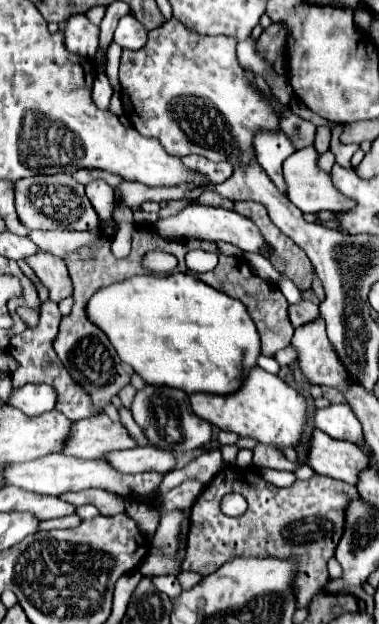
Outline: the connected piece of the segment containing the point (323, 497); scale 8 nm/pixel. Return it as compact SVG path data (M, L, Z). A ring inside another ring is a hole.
M226 466L206 484L204 492L192 506L186 560L182 570L208 576L236 556L286 558L300 566L292 580L292 590L296 594L296 608L306 608L312 596L318 594L328 582L326 562L334 556L344 532L348 504L356 498L360 498L356 486L320 474L314 474L310 480L296 480L288 488L278 488L264 482L254 466ZM228 492L238 492L248 502L248 510L238 518L224 516L220 510L220 498Z

